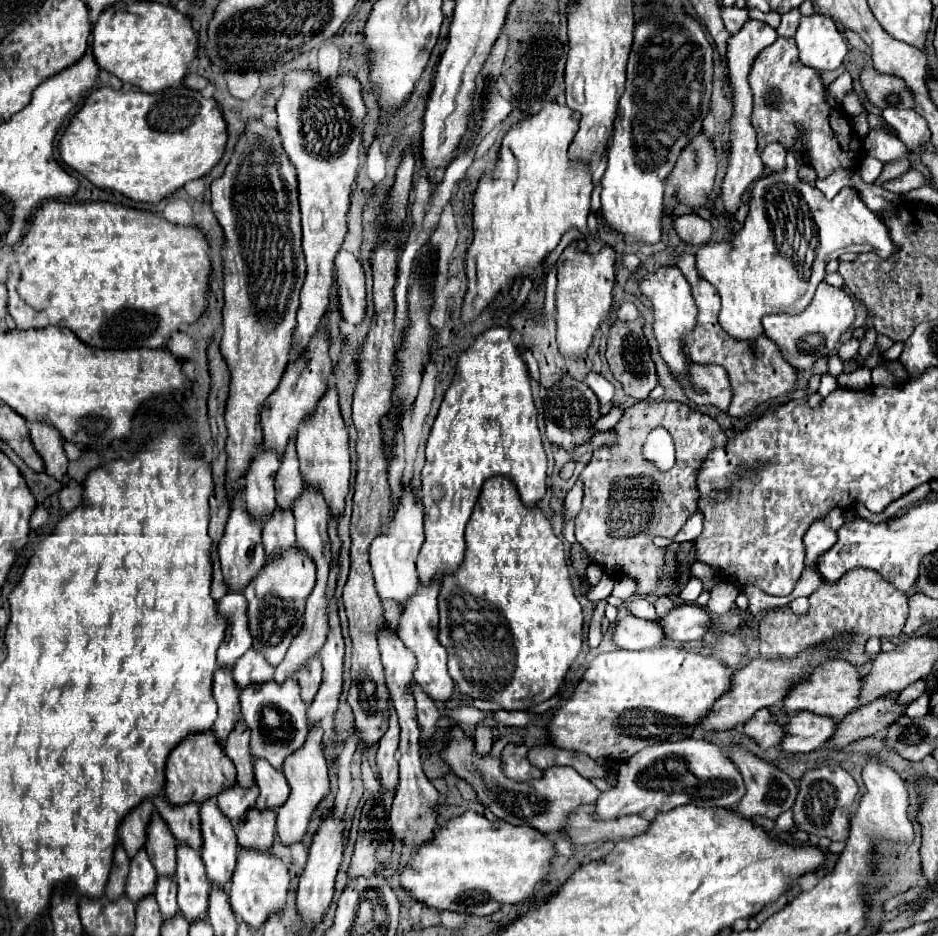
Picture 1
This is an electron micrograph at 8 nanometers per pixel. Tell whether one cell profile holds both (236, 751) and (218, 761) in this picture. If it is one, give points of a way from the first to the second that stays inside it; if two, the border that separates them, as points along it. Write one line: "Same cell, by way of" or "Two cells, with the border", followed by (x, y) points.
Two cells, with the border (223, 745), (223, 749), (226, 753), (226, 756), (228, 756), (228, 758), (232, 760), (234, 766), (236, 767), (237, 785)

